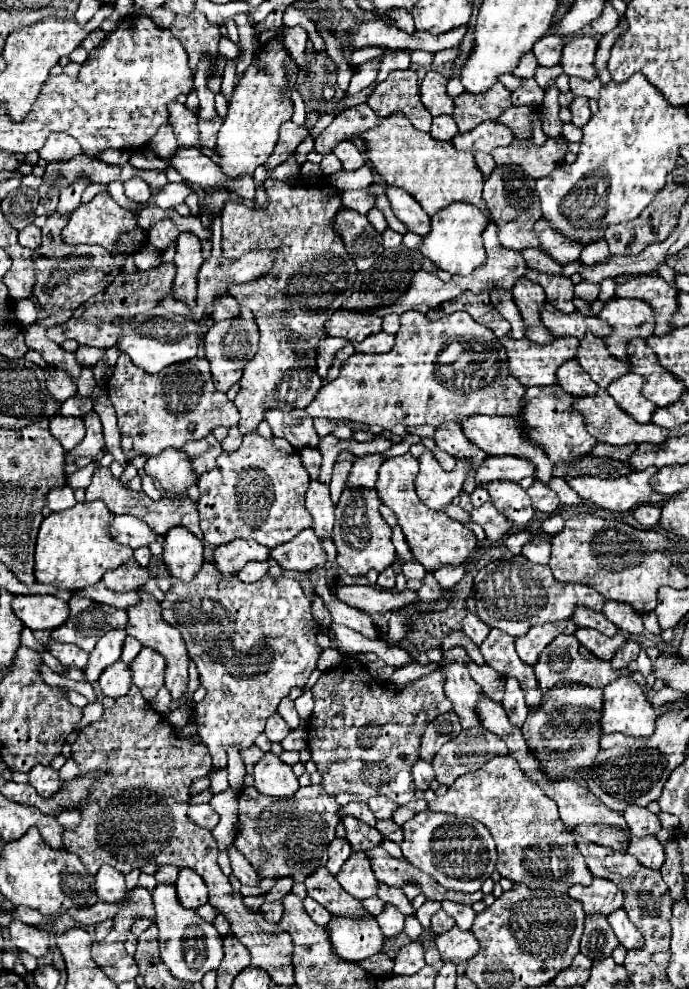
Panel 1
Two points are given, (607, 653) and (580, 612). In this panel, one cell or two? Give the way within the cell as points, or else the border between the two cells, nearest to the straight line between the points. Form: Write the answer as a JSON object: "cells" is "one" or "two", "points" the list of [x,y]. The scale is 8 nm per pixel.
{"cells":"two","points":[[577,628],[592,628],[600,631],[600,633],[603,633],[607,636],[614,636],[617,635],[617,633]]}

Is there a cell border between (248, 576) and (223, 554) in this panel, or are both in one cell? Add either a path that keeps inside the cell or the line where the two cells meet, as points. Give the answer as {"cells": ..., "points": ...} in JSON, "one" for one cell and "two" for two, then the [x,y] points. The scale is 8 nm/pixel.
{"cells":"two","points":[[237,574],[237,572],[243,567],[243,564],[246,564],[248,561],[261,561],[271,563]]}

